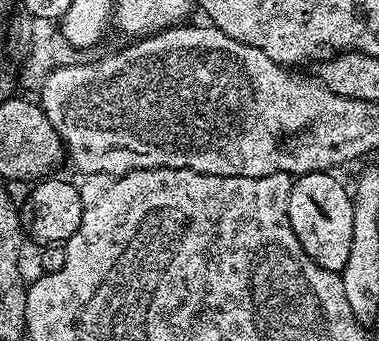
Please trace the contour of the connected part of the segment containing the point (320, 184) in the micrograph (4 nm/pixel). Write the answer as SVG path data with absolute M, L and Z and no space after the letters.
M309 172L291 183L288 198L288 218L300 246L324 270L341 274L348 253L352 251L352 210L354 201L351 193L330 172Z

